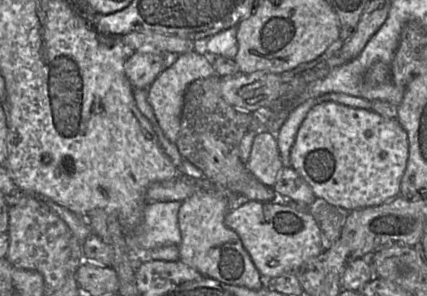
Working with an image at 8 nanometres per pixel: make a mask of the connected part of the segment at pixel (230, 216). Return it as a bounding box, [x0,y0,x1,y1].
[225,200,325,279]

